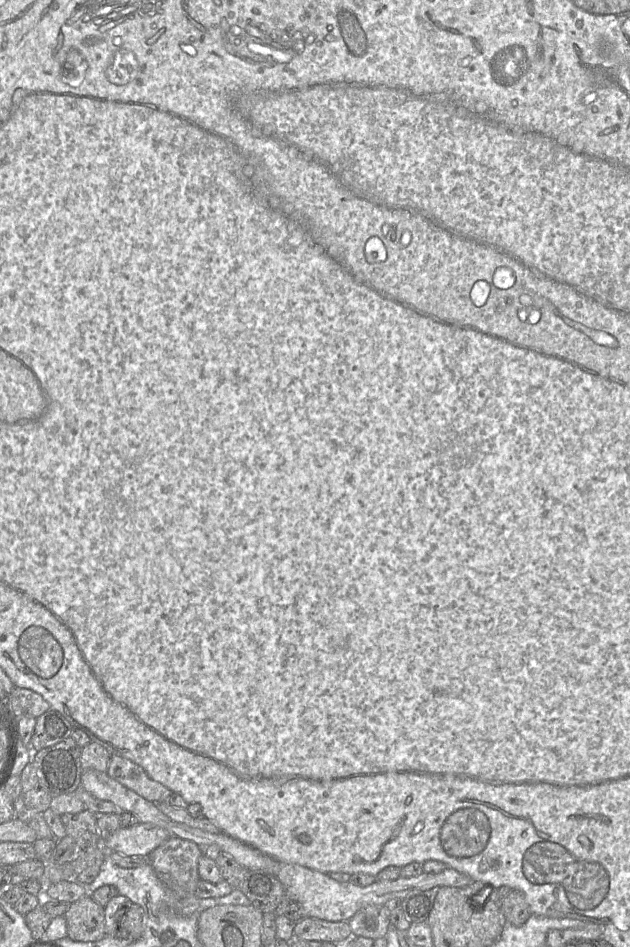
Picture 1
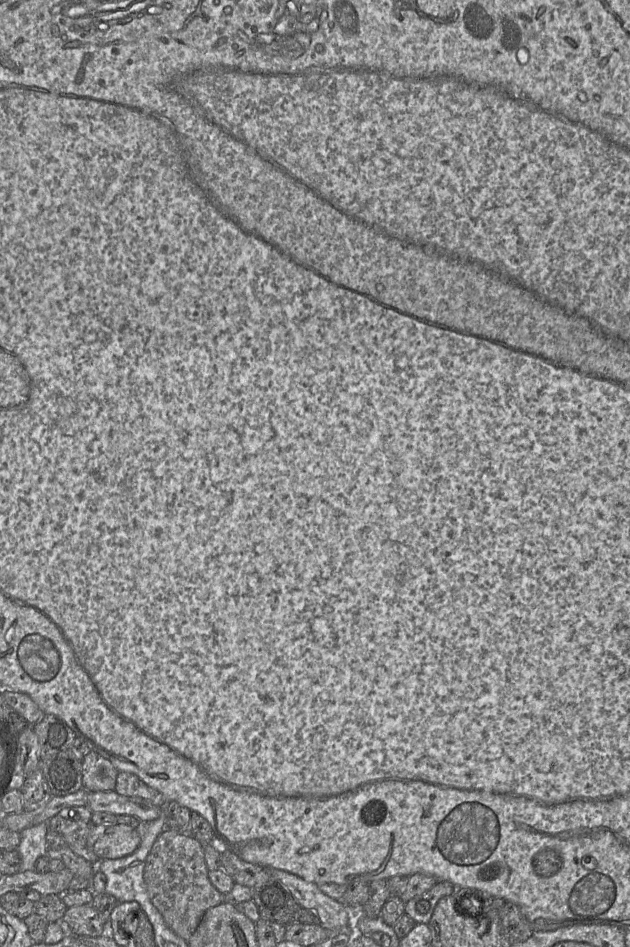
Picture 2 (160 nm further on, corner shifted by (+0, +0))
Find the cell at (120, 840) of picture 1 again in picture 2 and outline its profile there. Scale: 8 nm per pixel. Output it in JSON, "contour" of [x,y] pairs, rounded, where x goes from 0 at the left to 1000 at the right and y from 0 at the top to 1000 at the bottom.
{"contour":[[[146,871],[140,882],[140,893],[159,908],[187,907],[210,902],[224,888],[217,875],[203,871]]]}

